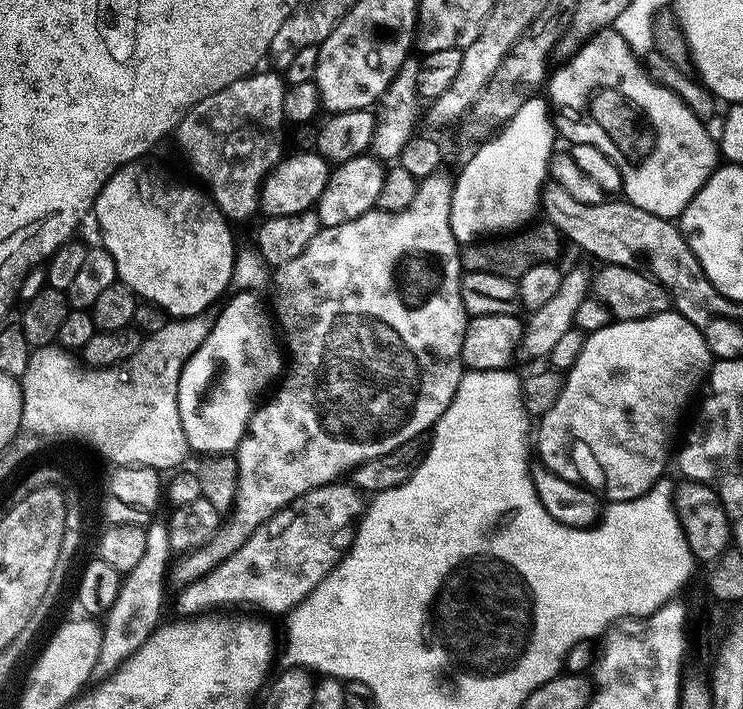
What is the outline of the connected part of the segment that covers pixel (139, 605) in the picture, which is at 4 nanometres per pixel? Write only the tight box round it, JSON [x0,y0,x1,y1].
[96,523,173,674]

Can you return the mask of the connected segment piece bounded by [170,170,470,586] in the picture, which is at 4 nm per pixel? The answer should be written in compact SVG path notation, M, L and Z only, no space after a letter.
M437 170L431 176L425 176L417 183L416 193L413 196L413 201L410 202L408 208L400 209L397 212L387 212L381 210L373 210L370 212L362 213L358 218L354 218L350 222L342 222L342 226L330 226L329 228L321 228L318 234L314 234L314 238L310 238L310 244L306 246L306 250L302 250L302 254L298 254L298 258L290 258L290 262L285 264L275 265L274 271L270 276L270 289L272 288L272 304L270 300L270 308L274 313L274 324L278 329L279 335L282 337L282 348L292 361L287 361L286 367L282 372L282 379L279 381L280 389L265 402L261 403L259 407L253 411L252 416L248 419L248 429L244 433L244 437L240 440L240 445L236 447L234 453L236 458L236 469L238 470L238 478L236 479L236 498L232 502L230 511L221 519L219 527L203 544L191 549L176 565L171 565L170 580L176 583L176 586L183 586L186 584L193 584L198 578L202 578L210 570L214 570L226 558L230 558L230 554L234 554L246 542L246 538L250 538L250 534L254 534L254 530L258 530L258 526L262 526L271 516L278 514L289 504L293 504L298 497L306 494L312 488L317 488L323 484L330 484L341 479L343 474L351 473L352 469L356 468L359 464L365 464L367 460L373 460L379 456L385 456L390 450L394 450L398 446L402 446L402 442L406 442L410 438L427 433L429 429L435 425L436 421L440 419L440 415L445 412L450 406L450 402L454 398L454 394L460 385L460 378L462 375L462 357L464 346L464 335L468 329L469 314L464 308L462 294L460 293L460 278L462 275L462 265L460 263L460 249L461 245L457 244L454 234L450 230L450 202L452 201L452 185L454 183L453 177L447 176L444 170Z

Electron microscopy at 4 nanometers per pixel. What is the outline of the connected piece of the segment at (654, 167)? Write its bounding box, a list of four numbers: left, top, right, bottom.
[546,30,722,220]

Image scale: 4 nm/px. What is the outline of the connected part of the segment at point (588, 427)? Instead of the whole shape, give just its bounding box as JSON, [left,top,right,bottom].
[534,310,714,501]

